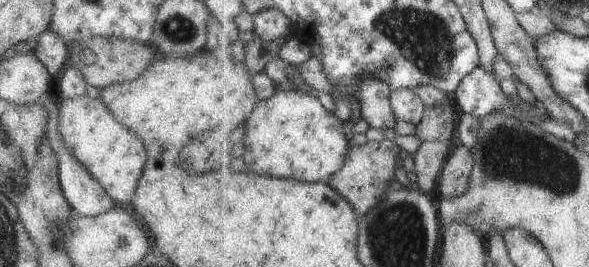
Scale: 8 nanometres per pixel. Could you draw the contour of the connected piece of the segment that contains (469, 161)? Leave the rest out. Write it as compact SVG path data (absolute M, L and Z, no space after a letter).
M458 145L443 168L439 189L442 196L461 197L471 188L475 158L467 146Z

